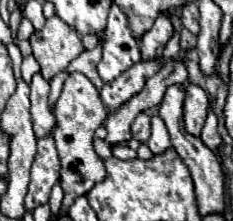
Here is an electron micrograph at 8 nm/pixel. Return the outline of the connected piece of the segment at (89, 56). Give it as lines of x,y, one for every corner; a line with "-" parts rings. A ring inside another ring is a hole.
102,42
94,50
84,50
78,58
74,58
66,68
66,72
68,74
76,71
84,72
94,82
94,86
100,90
104,85
102,80
98,78
98,72
96,72
96,64
98,64
100,56
102,56

